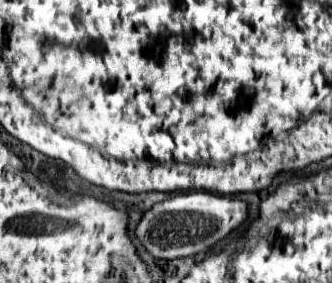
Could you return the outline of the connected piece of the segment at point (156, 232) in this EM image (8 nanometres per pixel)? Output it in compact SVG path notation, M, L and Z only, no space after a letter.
M207 191L175 193L175 197L155 203L137 223L135 237L155 259L189 257L211 249L219 239L227 237L247 217L247 203L233 197L219 197Z

